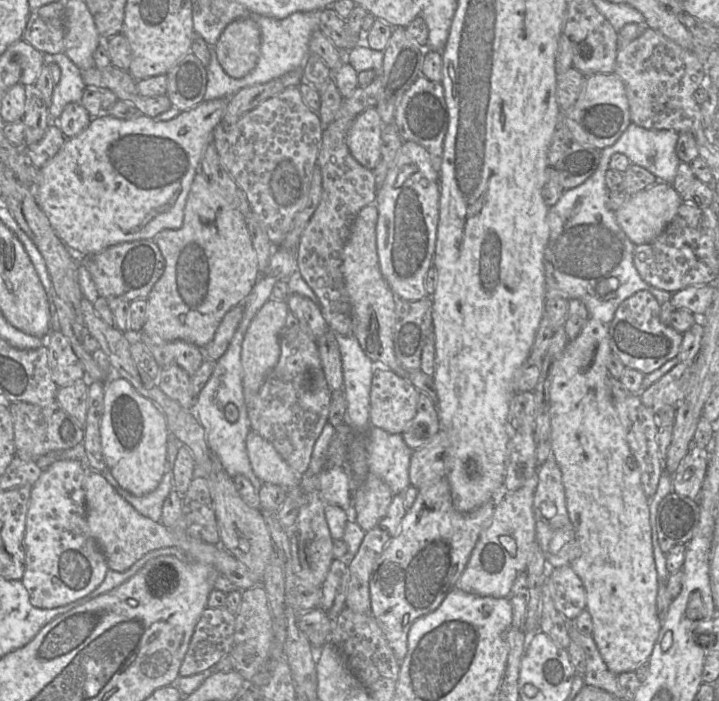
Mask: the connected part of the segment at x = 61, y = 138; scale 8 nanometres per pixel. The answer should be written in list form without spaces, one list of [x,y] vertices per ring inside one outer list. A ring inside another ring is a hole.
[[[50,119],[43,138],[32,145],[22,147],[26,159],[36,168],[41,169],[51,160],[65,143],[65,136],[57,125],[58,119]]]

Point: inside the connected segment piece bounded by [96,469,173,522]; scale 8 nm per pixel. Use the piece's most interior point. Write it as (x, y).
(150, 505)

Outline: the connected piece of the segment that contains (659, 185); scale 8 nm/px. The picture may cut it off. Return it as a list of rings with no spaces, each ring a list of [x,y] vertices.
[[[657,181],[634,195],[628,195],[625,203],[615,211],[615,216],[619,226],[634,245],[645,244],[656,239],[665,230],[682,202],[681,195],[671,183]]]

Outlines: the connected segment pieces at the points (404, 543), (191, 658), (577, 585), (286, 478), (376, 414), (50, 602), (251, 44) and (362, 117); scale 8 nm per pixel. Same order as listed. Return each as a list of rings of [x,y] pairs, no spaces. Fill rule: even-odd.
[[[446,478],[419,489],[412,507],[401,520],[398,533],[376,561],[369,580],[371,613],[398,661],[406,656],[408,633],[414,621],[437,609],[446,595],[456,588],[481,532],[492,518],[496,502],[491,500],[471,512],[461,513],[453,507]]]
[[[206,607],[195,626],[180,666],[180,676],[202,673],[228,655],[233,643],[235,614],[227,607]]]
[[[570,565],[551,568],[549,580],[556,609],[568,621],[574,621],[586,609],[586,590],[583,582]]]
[[[253,430],[246,437],[246,451],[254,474],[262,482],[282,486],[288,491],[300,483],[302,475],[289,466],[268,440]]]
[[[386,366],[373,372],[370,424],[390,434],[402,434],[416,414],[419,391]]]
[[[59,460],[43,470],[32,486],[24,535],[25,571],[21,582],[34,607],[53,609],[84,598],[103,582],[109,570],[105,555],[86,520],[84,480],[88,470],[86,463],[78,460]]]
[[[237,19],[221,33],[215,50],[224,72],[235,79],[244,78],[260,56],[261,31],[251,19]]]
[[[369,107],[356,117],[346,136],[351,155],[371,171],[381,158],[381,132],[382,120],[376,108]]]

